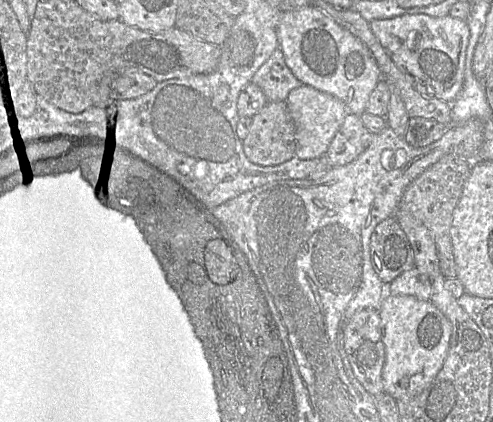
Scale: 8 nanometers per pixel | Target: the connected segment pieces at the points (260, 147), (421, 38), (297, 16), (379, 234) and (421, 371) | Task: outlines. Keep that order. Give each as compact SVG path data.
M269 102L252 117L252 125L243 140L246 157L260 166L277 166L295 157L296 126L286 102Z
M424 13L374 19L370 28L392 61L415 90L424 96L453 103L464 81L465 56L470 29L466 20L450 14L433 17Z
M312 5L283 13L277 26L277 37L279 42L279 49L281 49L283 53L287 67L291 70L293 75L302 83L302 85L313 87L316 90L325 92L338 98L345 105L347 113L361 115L365 111L368 98L378 81L382 78L382 73L369 49L358 38L352 35L348 30L339 26L333 19L331 19L329 16L325 15L319 9Z
M394 217L381 221L375 227L369 246L371 264L384 284L390 284L415 266L408 237Z
M389 295L379 308L381 340L385 347L382 368L384 393L395 400L420 394L436 377L448 353L451 325L429 301L409 295Z

